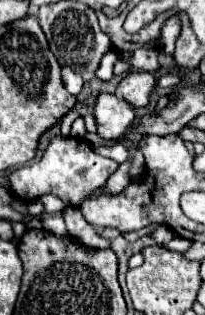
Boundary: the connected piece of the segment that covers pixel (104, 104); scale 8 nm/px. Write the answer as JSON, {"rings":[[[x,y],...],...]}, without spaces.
{"rings":[[[101,93],[97,97],[93,115],[97,121],[97,133],[103,139],[121,137],[135,121],[135,109],[113,93]]]}

